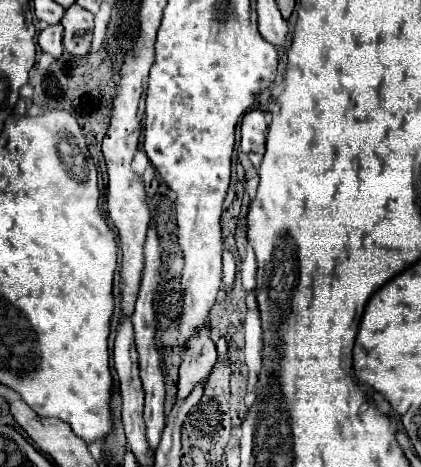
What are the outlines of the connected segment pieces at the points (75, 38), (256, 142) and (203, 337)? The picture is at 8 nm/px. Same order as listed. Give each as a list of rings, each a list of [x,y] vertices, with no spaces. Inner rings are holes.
[[[72,4],[66,12],[64,12],[62,26],[64,28],[64,48],[70,54],[82,56],[86,54],[90,42],[92,42],[92,30],[94,30],[94,14],[84,10],[78,4]]]
[[[258,108],[246,112],[246,116],[242,120],[242,140],[240,140],[242,150],[264,154],[264,140],[266,140],[264,134],[266,134],[264,112]]]
[[[202,330],[188,342],[184,360],[180,364],[180,380],[178,380],[178,396],[186,398],[194,386],[204,382],[216,362],[216,344],[210,338],[210,330]]]

